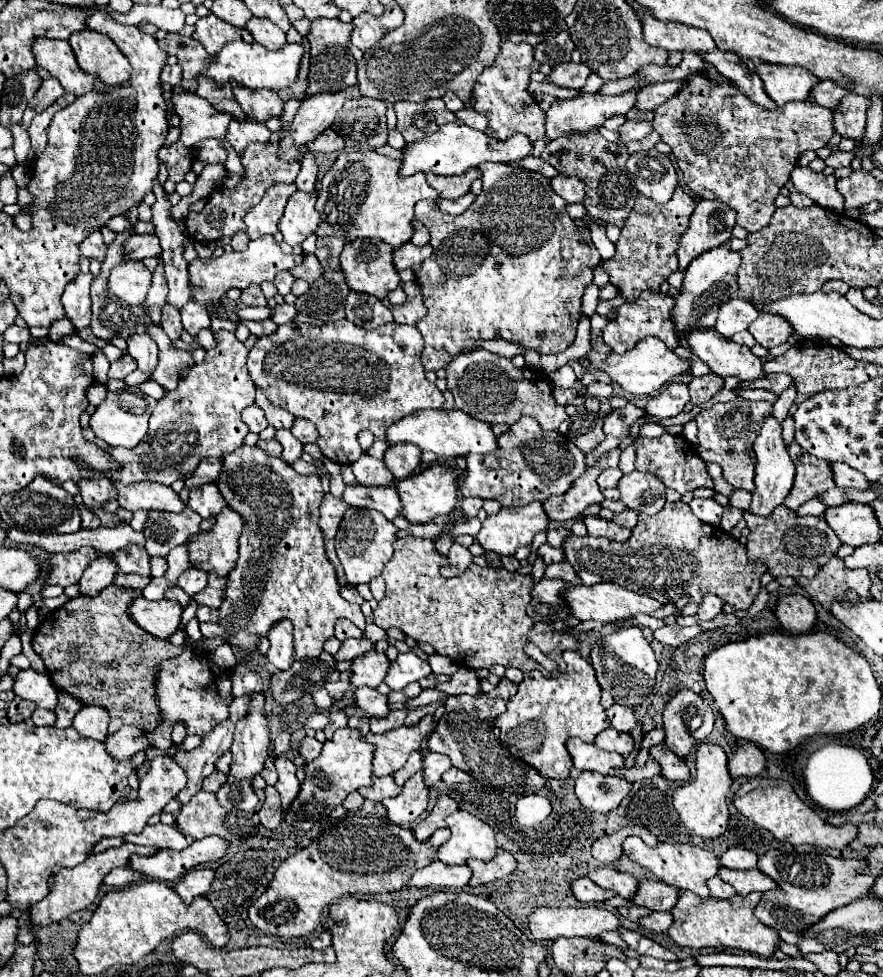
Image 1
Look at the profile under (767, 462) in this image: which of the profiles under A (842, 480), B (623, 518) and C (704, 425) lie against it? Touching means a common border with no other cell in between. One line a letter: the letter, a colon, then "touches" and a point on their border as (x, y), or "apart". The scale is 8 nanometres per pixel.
A: apart
B: apart
C: touches (755, 453)

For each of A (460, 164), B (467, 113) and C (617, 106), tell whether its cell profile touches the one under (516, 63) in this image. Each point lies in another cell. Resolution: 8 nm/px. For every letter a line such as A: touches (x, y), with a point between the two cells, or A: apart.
A: touches (509, 137)
B: touches (481, 114)
C: touches (544, 124)

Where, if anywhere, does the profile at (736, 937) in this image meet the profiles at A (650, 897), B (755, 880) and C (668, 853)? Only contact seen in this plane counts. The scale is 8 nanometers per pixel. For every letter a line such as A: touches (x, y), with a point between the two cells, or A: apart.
A: touches (676, 902)
B: touches (749, 893)
C: touches (694, 893)

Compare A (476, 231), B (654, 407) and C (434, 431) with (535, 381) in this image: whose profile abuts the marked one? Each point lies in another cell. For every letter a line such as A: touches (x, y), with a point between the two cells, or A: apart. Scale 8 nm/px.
A: touches (452, 358)
B: apart
C: touches (473, 416)

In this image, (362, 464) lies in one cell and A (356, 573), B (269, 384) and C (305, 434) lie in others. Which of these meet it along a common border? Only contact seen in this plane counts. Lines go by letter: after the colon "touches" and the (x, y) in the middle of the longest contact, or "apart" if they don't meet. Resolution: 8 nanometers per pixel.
A: apart
B: touches (369, 456)
C: apart

